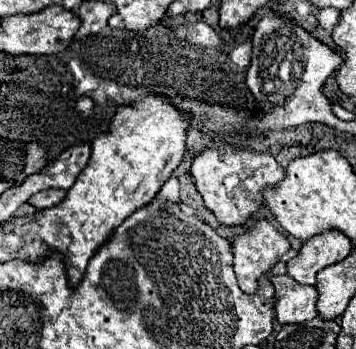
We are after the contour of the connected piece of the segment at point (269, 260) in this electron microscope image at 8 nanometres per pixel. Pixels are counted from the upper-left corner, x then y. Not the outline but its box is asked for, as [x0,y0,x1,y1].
[233,220,289,294]

